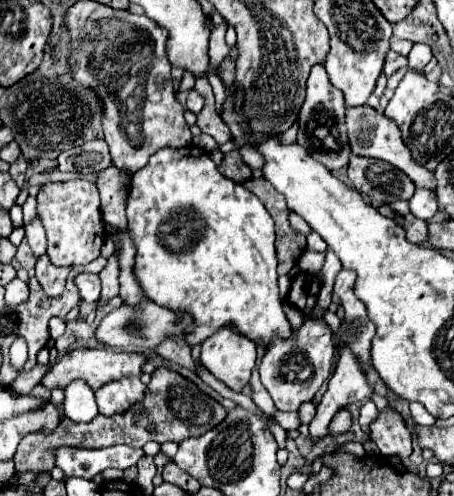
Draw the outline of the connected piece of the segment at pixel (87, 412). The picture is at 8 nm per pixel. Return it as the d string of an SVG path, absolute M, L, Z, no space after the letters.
M81 379L65 387L65 415L71 421L91 421L97 415L95 395Z

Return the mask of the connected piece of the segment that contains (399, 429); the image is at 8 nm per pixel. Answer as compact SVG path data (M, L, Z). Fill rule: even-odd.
M385 409L371 423L371 441L379 447L381 455L407 459L411 455L411 431L407 429L403 417L395 409Z

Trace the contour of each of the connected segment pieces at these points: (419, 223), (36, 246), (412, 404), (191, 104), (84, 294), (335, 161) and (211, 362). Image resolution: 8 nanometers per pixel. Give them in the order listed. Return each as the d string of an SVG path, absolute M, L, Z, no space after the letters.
M407 217L405 233L407 233L407 241L421 245L421 243L427 241L427 223L423 223L423 219Z
M35 219L31 225L25 227L25 239L27 239L27 243L29 243L35 257L45 255L47 241L45 241L45 231L43 231L43 225L41 225L39 219Z
M409 401L409 409L411 409L413 419L415 419L419 425L433 425L433 423L435 423L435 417L429 415L429 411L427 411L421 403L417 403L417 401Z
M189 91L189 95L187 95L187 105L185 105L189 111L193 111L195 115L203 109L203 97L197 93L197 91Z
M79 273L75 277L75 285L79 287L79 295L83 301L87 303L93 303L99 299L99 293L101 293L101 283L99 283L99 277L93 275L93 273Z
M323 65L311 67L309 79L307 79L307 95L305 103L299 111L299 135L297 141L309 149L309 153L323 163L329 171L341 169L349 161L349 141L347 141L347 131L345 131L345 103L343 103L343 93L331 85L327 79L327 73Z
M221 327L201 343L201 363L233 391L241 391L249 383L255 357L255 343L243 339L235 327Z

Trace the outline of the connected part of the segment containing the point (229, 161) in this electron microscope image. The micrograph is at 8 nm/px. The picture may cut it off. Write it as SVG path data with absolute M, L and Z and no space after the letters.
M237 151L225 155L223 163L219 165L219 171L221 171L225 177L233 179L235 183L241 183L243 179L249 179L249 175L251 175L251 169L243 163L243 159L241 159L241 155L239 155Z

